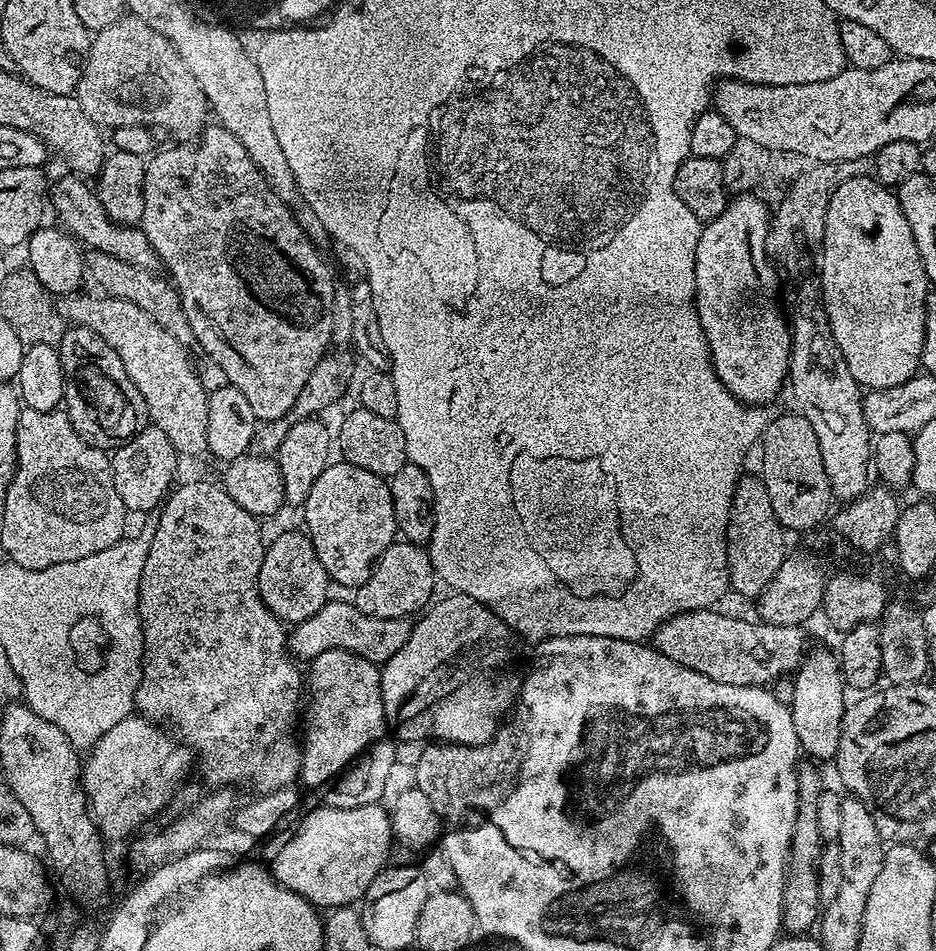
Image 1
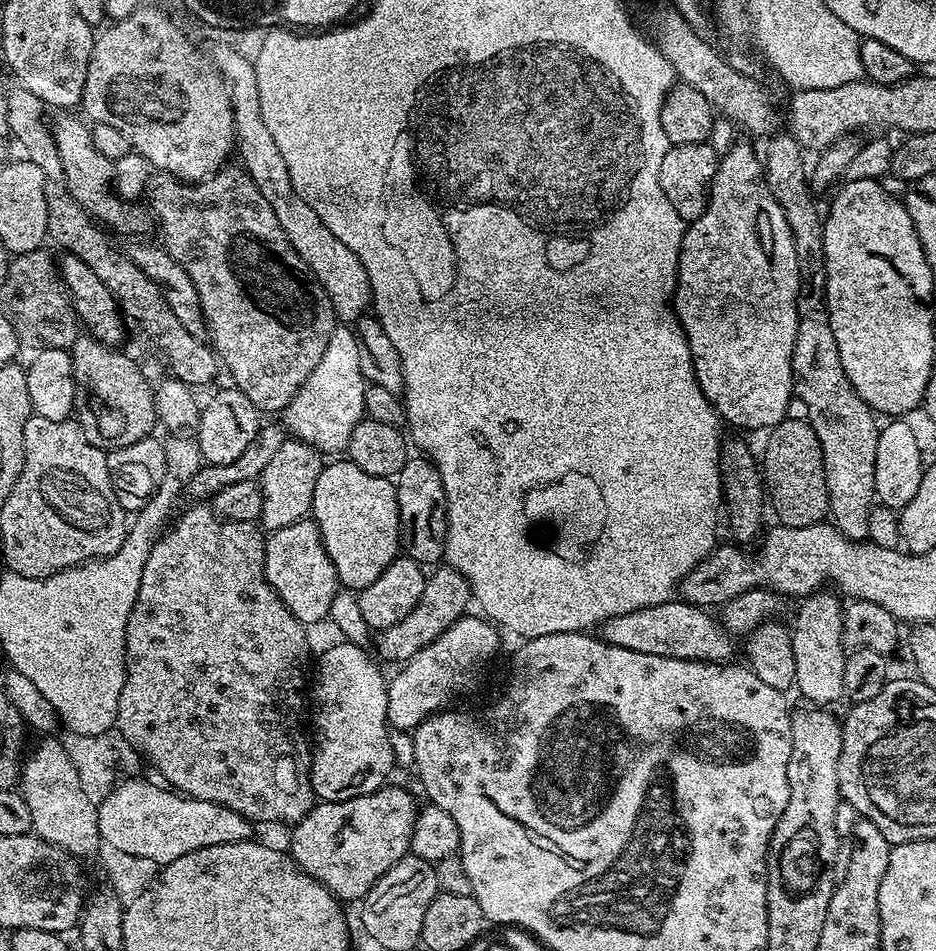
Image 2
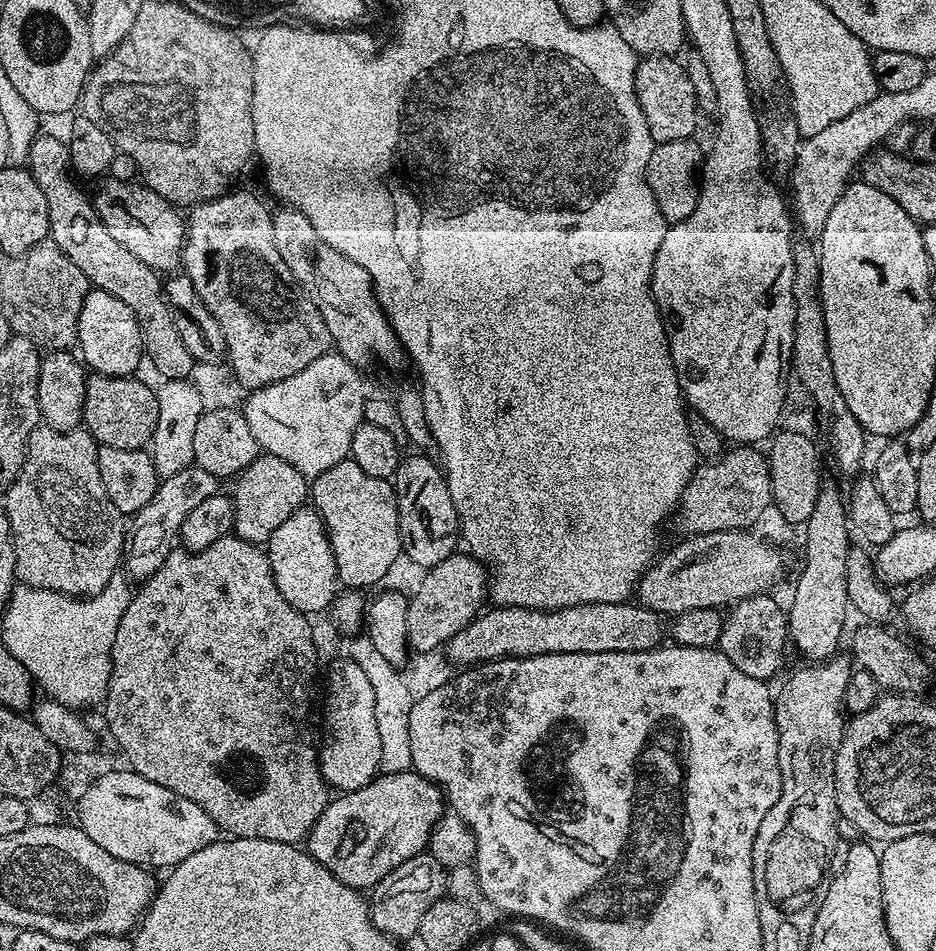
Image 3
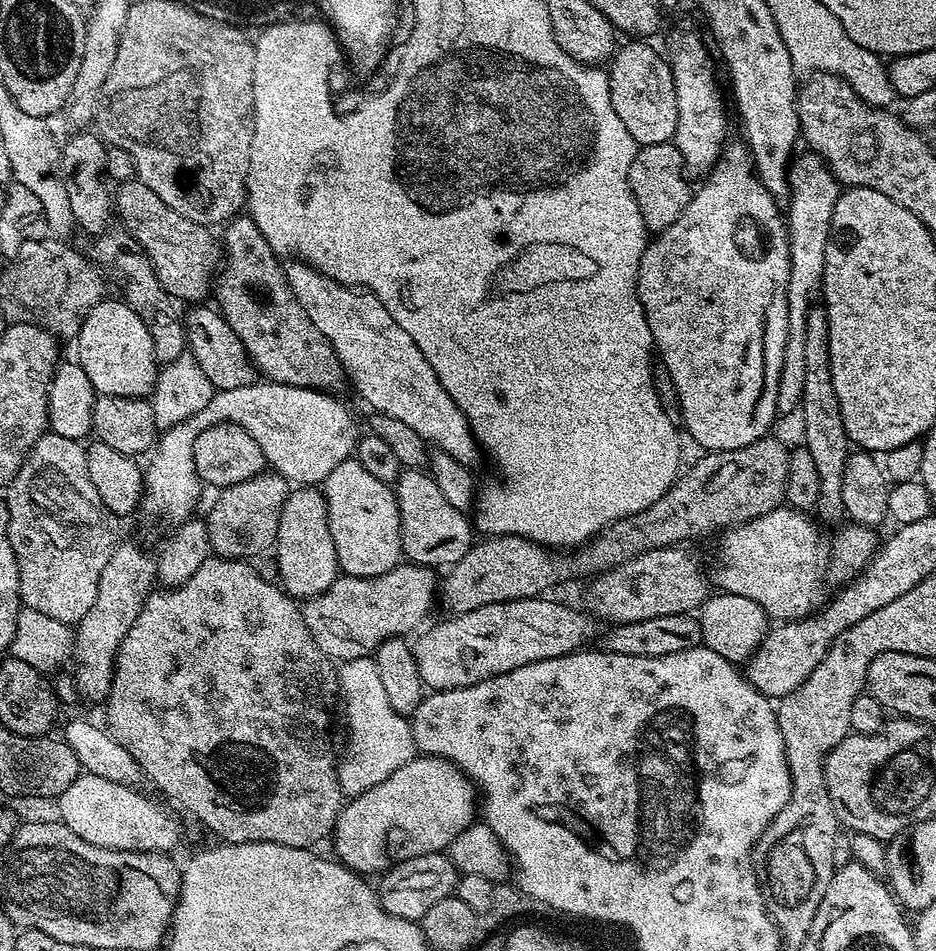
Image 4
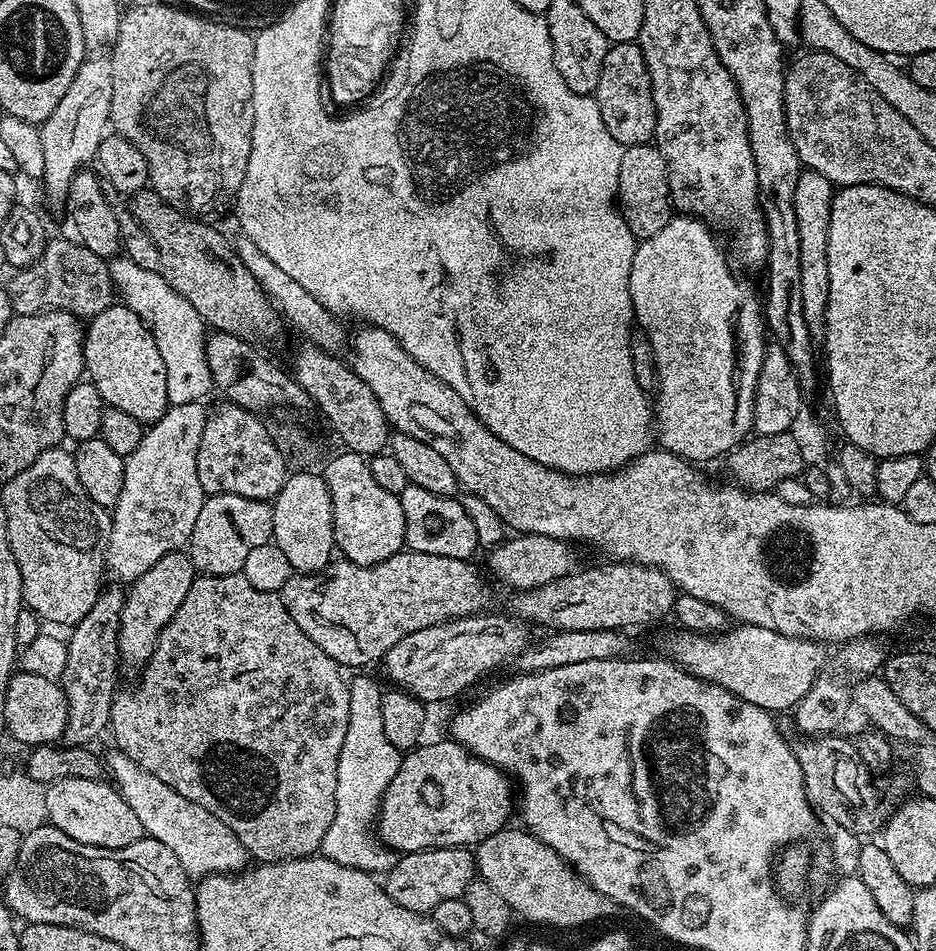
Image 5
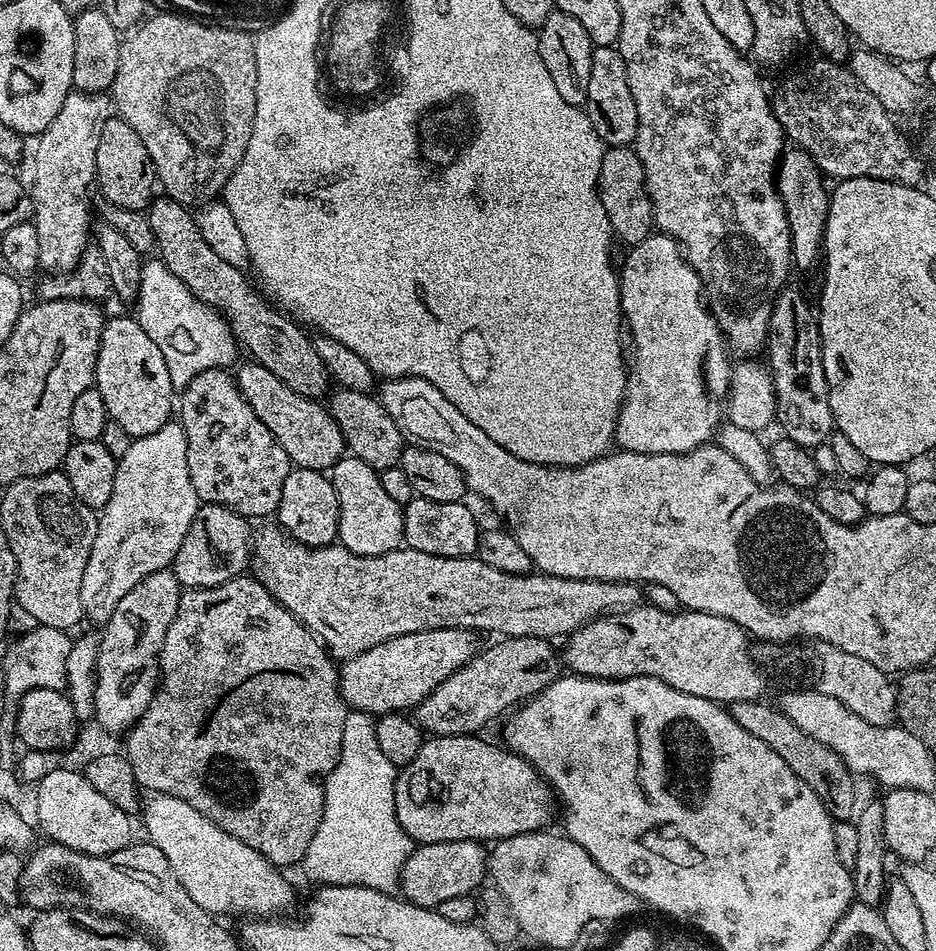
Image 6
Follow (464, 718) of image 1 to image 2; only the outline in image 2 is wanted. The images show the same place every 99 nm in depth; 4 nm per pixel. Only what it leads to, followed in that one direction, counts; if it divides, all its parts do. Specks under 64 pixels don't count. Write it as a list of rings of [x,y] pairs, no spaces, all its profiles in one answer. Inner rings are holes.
[[[465,614],[459,620],[453,622],[451,626],[443,632],[434,642],[427,644],[414,658],[410,658],[399,669],[396,677],[388,680],[388,723],[396,730],[415,730],[427,717],[433,716],[435,712],[447,709],[452,700],[488,663],[492,660],[492,655],[500,648],[500,636],[497,625],[489,622],[483,615]]]

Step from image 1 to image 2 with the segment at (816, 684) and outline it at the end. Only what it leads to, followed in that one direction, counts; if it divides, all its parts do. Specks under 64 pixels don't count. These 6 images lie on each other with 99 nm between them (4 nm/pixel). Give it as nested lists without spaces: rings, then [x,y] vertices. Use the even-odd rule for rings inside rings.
[[[817,590],[810,596],[799,601],[800,609],[790,623],[792,646],[794,650],[794,670],[796,671],[795,691],[805,696],[807,703],[812,706],[832,706],[836,699],[844,696],[843,668],[846,659],[846,649],[842,638],[844,625],[844,609],[841,597],[832,590]]]

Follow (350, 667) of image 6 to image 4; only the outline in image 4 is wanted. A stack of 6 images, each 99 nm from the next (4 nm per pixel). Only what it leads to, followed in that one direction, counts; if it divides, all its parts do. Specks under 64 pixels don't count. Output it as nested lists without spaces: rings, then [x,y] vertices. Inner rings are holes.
[[[532,596],[529,600],[498,602],[482,606],[478,610],[449,615],[449,620],[444,620],[433,628],[425,627],[415,637],[417,640],[414,640],[412,649],[412,659],[416,662],[421,681],[432,690],[465,688],[491,676],[518,670],[518,666],[530,666],[530,662],[542,662],[546,658],[558,658],[571,652],[579,652],[585,646],[591,645],[588,643],[596,636],[597,617],[591,611],[579,612],[568,604],[559,604],[556,600],[548,599]]]

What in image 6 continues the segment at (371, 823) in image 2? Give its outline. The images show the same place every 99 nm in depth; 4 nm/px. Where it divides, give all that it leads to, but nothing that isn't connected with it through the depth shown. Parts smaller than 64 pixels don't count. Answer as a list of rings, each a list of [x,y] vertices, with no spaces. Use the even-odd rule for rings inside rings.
[[[480,734],[471,736],[432,736],[425,739],[424,745],[418,750],[418,754],[414,758],[414,762],[403,765],[399,769],[396,777],[396,813],[398,814],[398,822],[402,826],[402,830],[406,830],[406,834],[416,844],[433,844],[434,842],[458,842],[459,840],[479,840],[481,842],[495,842],[497,840],[505,840],[511,836],[518,834],[526,834],[527,832],[538,832],[549,827],[548,824],[552,820],[552,811],[557,811],[558,801],[548,783],[544,781],[540,771],[530,762],[526,762],[526,758],[522,758],[517,752],[508,751],[507,747],[501,746],[499,743],[491,744],[485,737]]]

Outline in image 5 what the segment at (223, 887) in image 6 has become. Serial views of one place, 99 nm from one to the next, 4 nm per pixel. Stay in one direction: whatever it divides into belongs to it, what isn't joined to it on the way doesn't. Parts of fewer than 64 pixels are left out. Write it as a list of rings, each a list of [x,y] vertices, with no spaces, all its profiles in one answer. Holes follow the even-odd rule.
[[[117,748],[104,756],[105,769],[111,783],[126,798],[126,806],[138,814],[138,822],[142,822],[145,833],[153,836],[158,842],[166,842],[170,850],[174,850],[174,858],[182,862],[182,870],[186,870],[189,878],[203,878],[213,874],[235,874],[249,867],[248,851],[238,842],[234,830],[226,826],[226,822],[218,822],[210,810],[202,810],[198,802],[190,802],[190,798],[182,798],[178,790],[170,790],[166,782],[158,782],[150,770],[142,770],[129,755]]]

